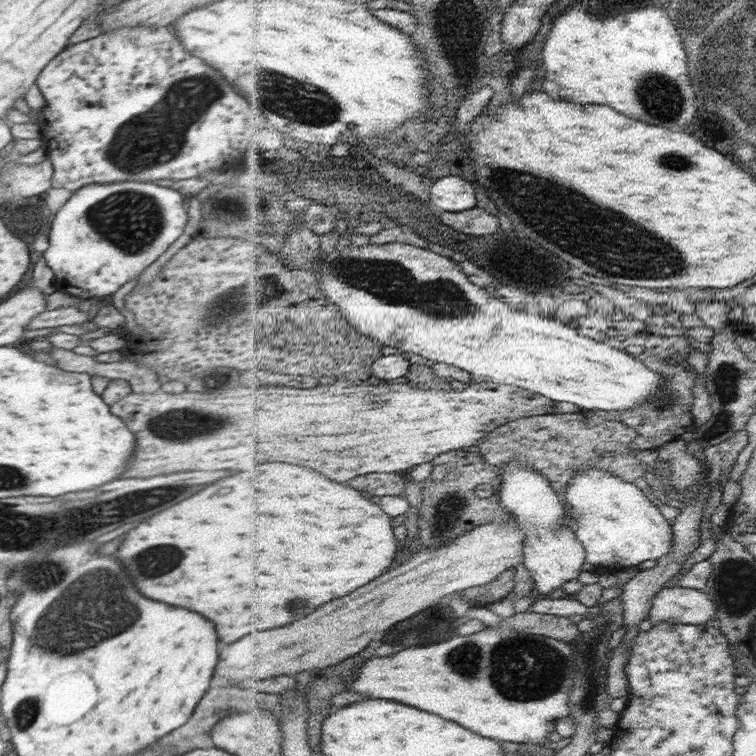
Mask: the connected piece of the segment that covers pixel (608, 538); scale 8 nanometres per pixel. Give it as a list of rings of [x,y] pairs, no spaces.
[[[600,467],[584,469],[576,475],[569,486],[567,499],[573,509],[572,520],[575,522],[578,536],[587,547],[587,563],[595,566],[611,567],[634,567],[644,568],[650,564],[657,563],[663,556],[668,556],[675,551],[676,530],[674,521],[669,520],[662,514],[656,502],[644,493],[638,484],[618,476]]]

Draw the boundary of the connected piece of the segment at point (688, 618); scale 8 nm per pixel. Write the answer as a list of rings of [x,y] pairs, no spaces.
[[[681,584],[662,589],[655,598],[651,612],[653,626],[673,622],[685,624],[715,623],[716,605],[705,590],[686,588]]]

